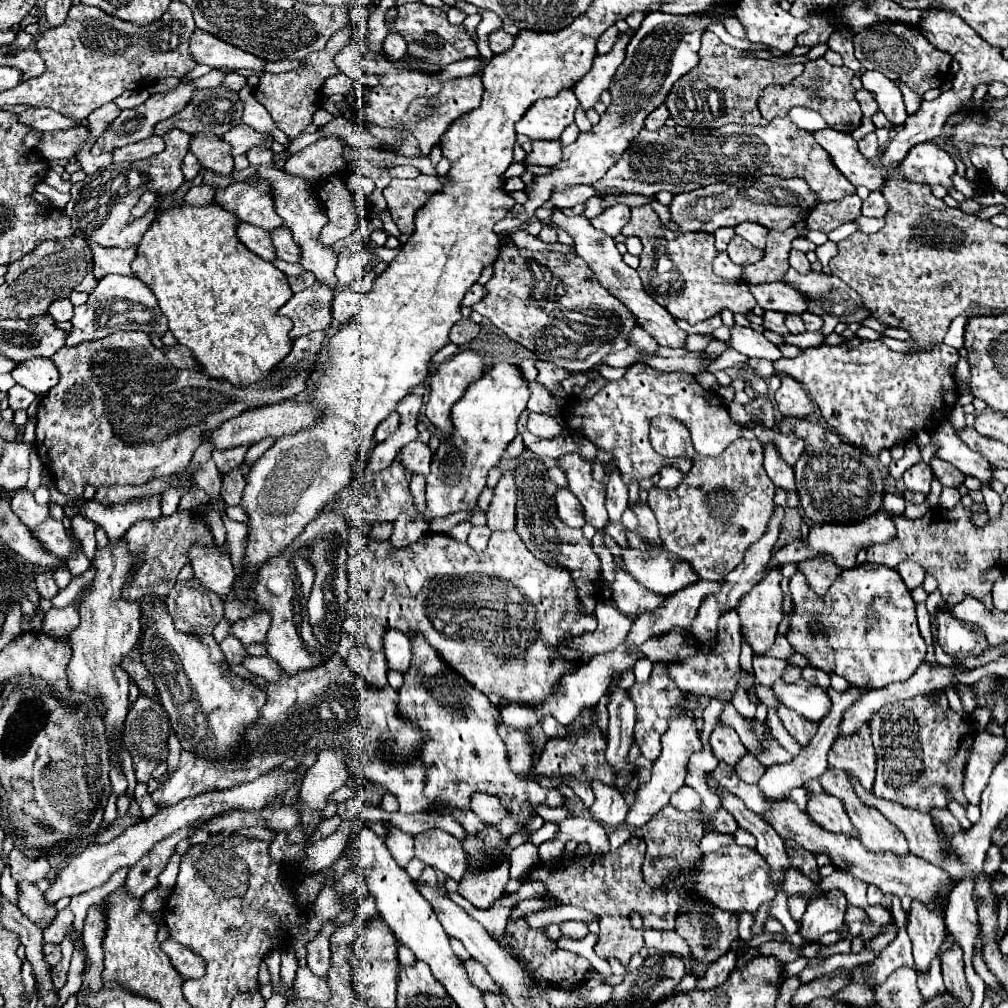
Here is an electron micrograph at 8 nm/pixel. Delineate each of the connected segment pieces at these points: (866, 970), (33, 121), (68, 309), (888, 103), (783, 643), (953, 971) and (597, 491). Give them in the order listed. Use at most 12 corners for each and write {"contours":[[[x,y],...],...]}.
{"contours":[[[905,925],[873,961],[849,983],[875,989],[897,967],[915,967]],[[51,109],[21,113],[25,125],[41,131],[61,131],[75,125],[89,127],[87,119],[75,121]],[[57,299],[49,305],[55,321],[69,321],[73,317],[73,303]],[[879,71],[861,81],[889,121],[905,121],[903,93]],[[777,635],[773,647],[765,655],[789,659],[793,647],[787,635]],[[957,941],[943,951],[941,971],[947,991],[963,1005],[969,987]],[[579,451],[557,463],[567,489],[581,501],[585,521],[601,531],[609,523],[605,485]]]}

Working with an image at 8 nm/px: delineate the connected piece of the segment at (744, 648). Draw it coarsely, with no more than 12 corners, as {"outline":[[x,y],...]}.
{"outline":[[749,643],[741,645],[741,667],[753,673],[753,649]]}

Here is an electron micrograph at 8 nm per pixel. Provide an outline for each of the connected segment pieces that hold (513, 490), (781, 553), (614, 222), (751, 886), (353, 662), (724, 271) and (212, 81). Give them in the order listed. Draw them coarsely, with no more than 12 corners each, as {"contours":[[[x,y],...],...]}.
{"contours":[[[507,471],[485,513],[491,531],[515,529],[517,483]],[[887,511],[843,525],[823,523],[805,541],[781,547],[769,569],[831,553],[841,569],[857,551],[887,543],[897,527]],[[623,203],[605,209],[591,223],[609,237],[621,233],[631,219]],[[731,843],[699,865],[699,897],[757,911],[777,897],[757,849]],[[353,647],[347,665],[373,689],[387,683],[383,653]],[[725,251],[715,257],[713,271],[739,281],[741,267]],[[212,69],[206,75],[194,79],[198,89],[215,88],[226,74]]]}

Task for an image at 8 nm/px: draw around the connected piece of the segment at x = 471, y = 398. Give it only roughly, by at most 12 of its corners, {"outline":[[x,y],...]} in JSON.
{"outline":[[495,363],[451,411],[427,521],[475,507],[531,393]]}

